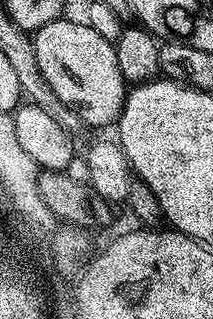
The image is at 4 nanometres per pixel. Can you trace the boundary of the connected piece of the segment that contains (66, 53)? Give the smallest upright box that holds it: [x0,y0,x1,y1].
[33,17,129,127]

